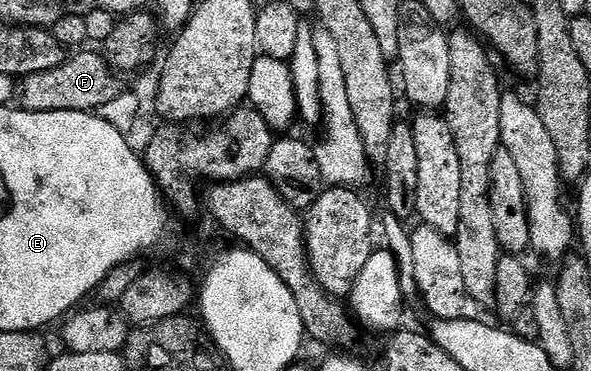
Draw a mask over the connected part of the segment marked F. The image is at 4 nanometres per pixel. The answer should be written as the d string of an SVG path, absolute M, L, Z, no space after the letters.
M82 49L71 54L56 69L48 73L32 73L21 80L16 95L23 111L48 113L49 111L88 111L97 112L100 105L116 101L124 90L124 84L118 79L109 63L101 54L93 55L90 49Z

